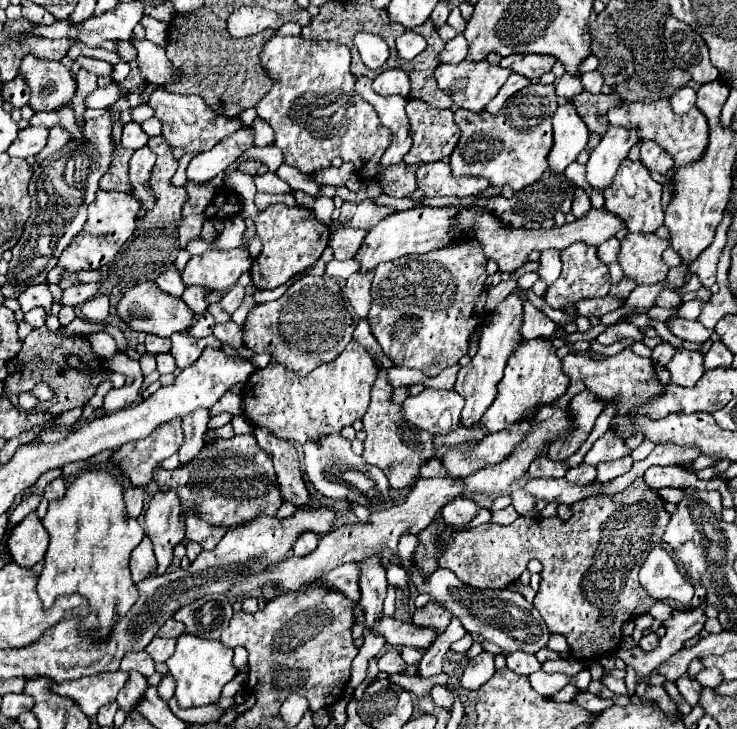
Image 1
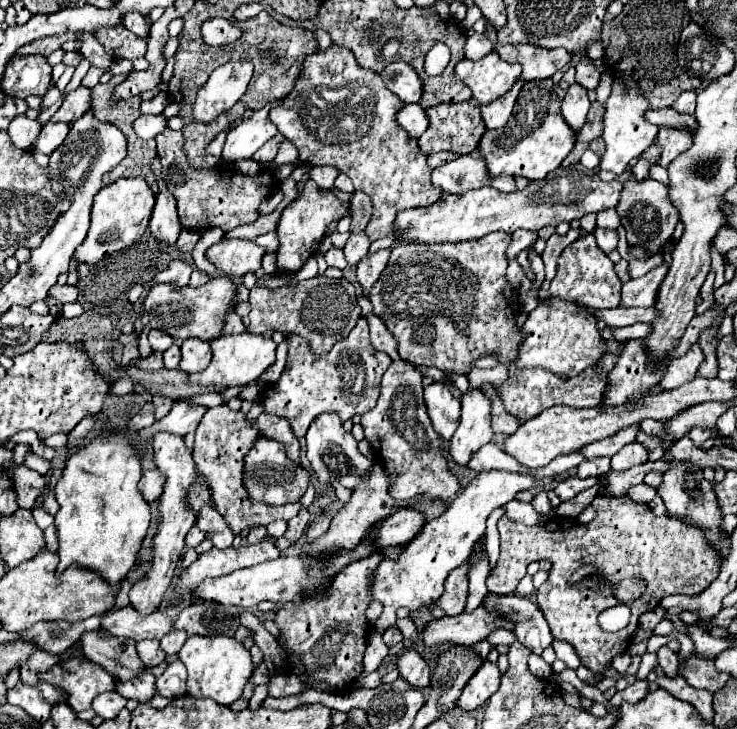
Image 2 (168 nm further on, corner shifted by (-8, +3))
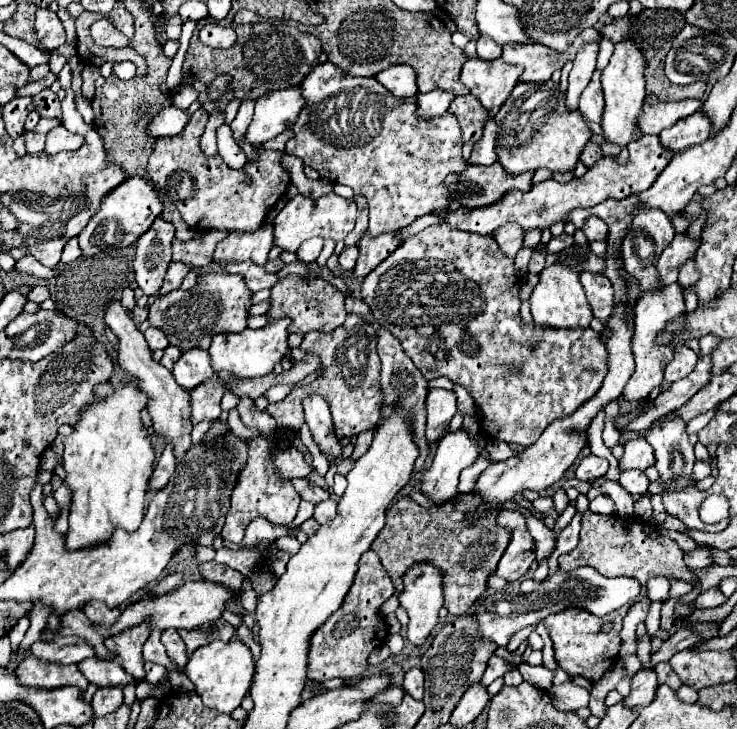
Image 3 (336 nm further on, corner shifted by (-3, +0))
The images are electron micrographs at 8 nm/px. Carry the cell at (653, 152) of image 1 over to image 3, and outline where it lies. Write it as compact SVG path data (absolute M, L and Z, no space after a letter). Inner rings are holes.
M699 110L691 114L689 118L679 120L675 126L663 130L659 134L661 146L673 154L683 152L685 148L691 148L693 144L701 144L707 140L711 132L711 122L709 118Z

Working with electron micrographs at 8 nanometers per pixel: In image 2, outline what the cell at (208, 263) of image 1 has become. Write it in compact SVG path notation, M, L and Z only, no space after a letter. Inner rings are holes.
M222 239L206 251L214 267L232 279L244 277L248 271L258 271L266 249L248 239Z

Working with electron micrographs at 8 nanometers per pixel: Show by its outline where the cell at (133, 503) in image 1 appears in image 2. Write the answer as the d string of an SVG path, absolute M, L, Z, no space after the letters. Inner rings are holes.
M158 469L144 471L144 475L142 475L138 487L140 487L144 499L146 499L148 503L152 503L152 501L156 501L156 499L162 495L162 489L164 489L164 475L162 475Z

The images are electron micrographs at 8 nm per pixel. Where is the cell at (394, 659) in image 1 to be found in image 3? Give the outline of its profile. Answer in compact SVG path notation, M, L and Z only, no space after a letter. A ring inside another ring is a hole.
M411 668L405 672L405 682L403 688L407 694L411 694L415 700L423 698L423 672L419 668Z

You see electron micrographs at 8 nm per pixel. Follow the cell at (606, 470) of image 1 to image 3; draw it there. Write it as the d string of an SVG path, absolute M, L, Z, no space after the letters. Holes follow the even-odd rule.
M629 440L625 444L625 452L619 460L619 470L645 470L649 466L655 464L655 456L653 456L653 448L645 442L645 440Z

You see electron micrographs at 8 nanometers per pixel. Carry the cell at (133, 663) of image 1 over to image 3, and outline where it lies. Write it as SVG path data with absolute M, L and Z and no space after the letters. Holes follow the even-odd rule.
M157 630L151 632L149 640L147 640L145 646L143 646L143 660L145 660L145 662L153 662L153 664L161 664L161 666L165 666L167 670L171 670L175 664L169 660L169 656L167 656L167 652L165 652L159 636L161 636L161 632L157 632Z

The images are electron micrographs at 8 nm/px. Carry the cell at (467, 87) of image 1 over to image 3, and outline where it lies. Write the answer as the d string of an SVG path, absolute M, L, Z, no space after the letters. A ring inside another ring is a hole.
M469 58L461 70L461 82L487 110L503 106L519 82L519 76L521 66L505 64L501 58L489 62L481 58Z

